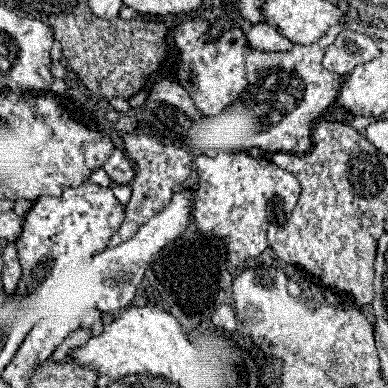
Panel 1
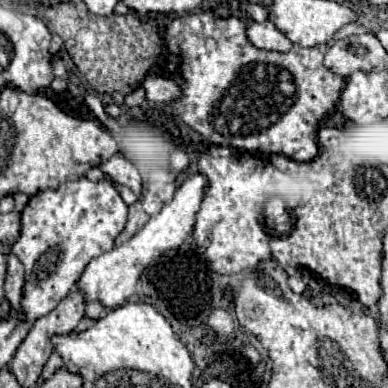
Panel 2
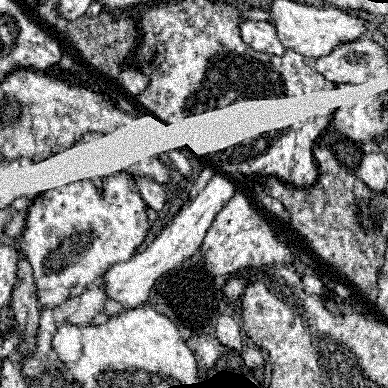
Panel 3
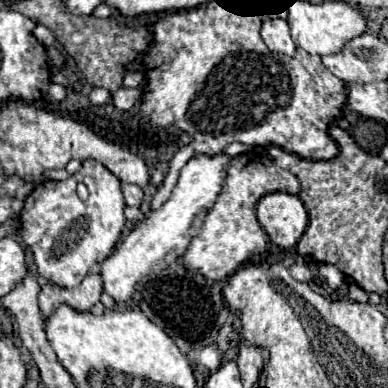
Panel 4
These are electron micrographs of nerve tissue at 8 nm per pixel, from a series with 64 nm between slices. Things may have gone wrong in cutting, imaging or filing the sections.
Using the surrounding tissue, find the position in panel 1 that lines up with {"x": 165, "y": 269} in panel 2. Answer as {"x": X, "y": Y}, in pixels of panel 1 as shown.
{"x": 167, "y": 270}

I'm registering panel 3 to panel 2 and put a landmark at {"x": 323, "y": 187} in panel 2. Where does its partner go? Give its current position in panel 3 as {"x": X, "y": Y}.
{"x": 315, "y": 217}

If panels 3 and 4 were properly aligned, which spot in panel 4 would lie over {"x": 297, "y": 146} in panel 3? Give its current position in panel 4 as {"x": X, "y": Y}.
{"x": 306, "y": 125}

